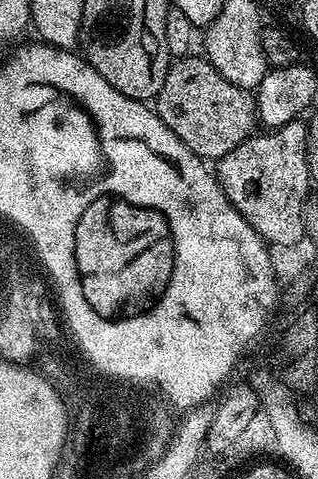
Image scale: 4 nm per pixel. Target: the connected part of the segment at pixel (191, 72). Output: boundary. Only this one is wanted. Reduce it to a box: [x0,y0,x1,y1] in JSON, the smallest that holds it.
[153,57,257,161]

